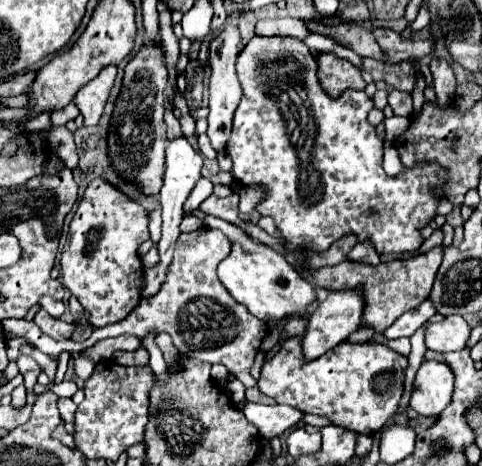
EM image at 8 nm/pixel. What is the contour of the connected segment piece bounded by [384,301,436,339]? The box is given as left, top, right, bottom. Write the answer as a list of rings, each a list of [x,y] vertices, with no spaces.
[[[424,301],[424,305],[418,305],[416,309],[404,313],[402,317],[398,317],[398,319],[384,331],[384,337],[386,337],[386,339],[410,337],[410,335],[414,335],[434,313],[436,313],[434,305],[432,305],[430,301]]]

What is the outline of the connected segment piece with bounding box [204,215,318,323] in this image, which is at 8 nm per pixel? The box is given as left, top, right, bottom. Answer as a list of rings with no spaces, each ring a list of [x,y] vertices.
[[[204,217],[204,225],[224,231],[226,237],[232,239],[232,253],[218,265],[218,277],[222,285],[228,289],[228,293],[246,309],[256,315],[262,321],[276,321],[280,323],[286,317],[308,317],[308,309],[312,303],[316,303],[316,291],[314,285],[308,283],[300,271],[296,271],[284,255],[280,255],[276,249],[256,243],[252,237],[248,237],[240,227],[218,219],[218,217]]]

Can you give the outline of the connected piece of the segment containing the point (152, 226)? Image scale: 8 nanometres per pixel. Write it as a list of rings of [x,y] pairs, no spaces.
[[[158,205],[154,211],[150,211],[150,223],[148,223],[148,229],[150,229],[150,239],[152,239],[154,243],[160,239],[160,227],[162,227],[162,217],[160,217],[160,213],[162,213],[160,205]]]

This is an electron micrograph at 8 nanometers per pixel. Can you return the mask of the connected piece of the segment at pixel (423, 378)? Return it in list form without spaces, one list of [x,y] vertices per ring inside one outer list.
[[[424,359],[412,385],[410,407],[424,417],[438,415],[450,403],[454,391],[454,373],[444,361]]]

